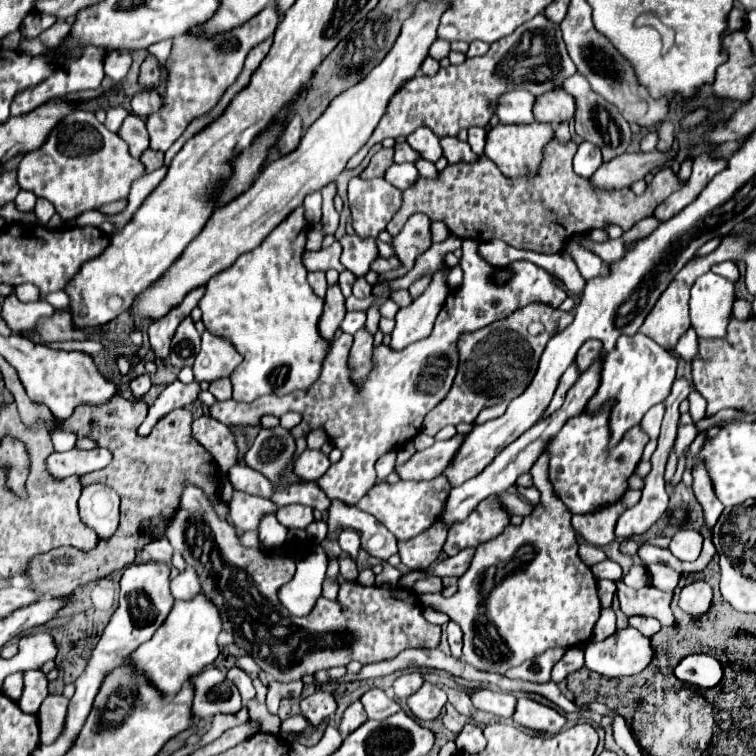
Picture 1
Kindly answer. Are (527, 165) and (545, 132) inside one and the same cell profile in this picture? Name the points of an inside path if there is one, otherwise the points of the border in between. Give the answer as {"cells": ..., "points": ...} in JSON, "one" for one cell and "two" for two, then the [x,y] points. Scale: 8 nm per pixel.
{"cells":"one","points":[[535,149]]}

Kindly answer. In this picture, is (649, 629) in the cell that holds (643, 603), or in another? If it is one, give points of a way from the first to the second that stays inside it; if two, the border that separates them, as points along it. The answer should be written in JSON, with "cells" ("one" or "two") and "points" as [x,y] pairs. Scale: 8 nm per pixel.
{"cells":"two","points":[[629,617],[637,615],[649,616],[658,619],[660,621],[661,627]]}

